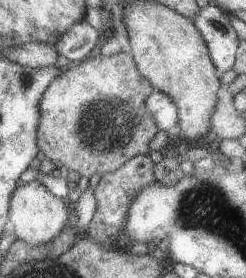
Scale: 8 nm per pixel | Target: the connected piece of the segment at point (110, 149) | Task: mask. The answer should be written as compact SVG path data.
M130 50L110 58L98 54L62 70L40 104L40 150L50 162L62 162L88 180L94 174L112 174L132 158L148 156L148 144L160 132L148 110L148 98L154 92L154 84L140 74Z

